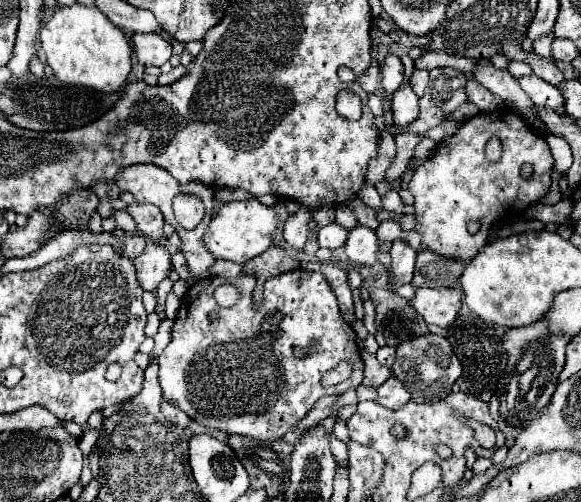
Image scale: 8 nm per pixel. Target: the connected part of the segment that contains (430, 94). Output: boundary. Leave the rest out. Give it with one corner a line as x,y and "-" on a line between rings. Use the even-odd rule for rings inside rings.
437,67
429,71
429,85
425,95
419,99
419,117
406,128
395,125
385,127
392,135
411,132
426,134
435,125
441,125
445,115
457,111
465,101
465,83
467,77
451,67

